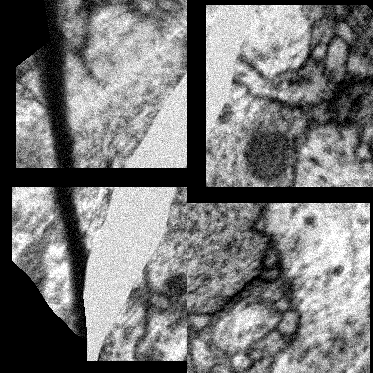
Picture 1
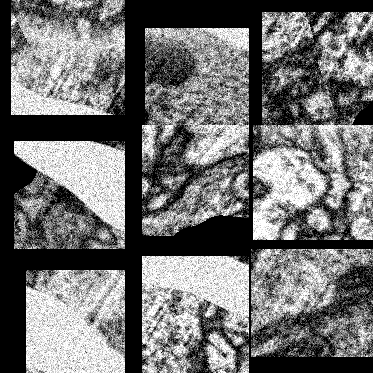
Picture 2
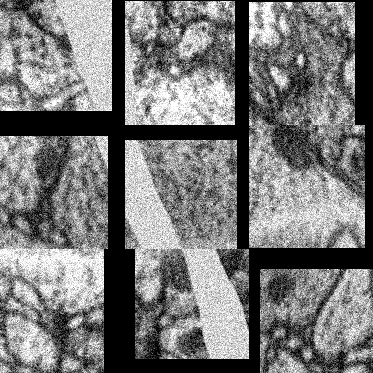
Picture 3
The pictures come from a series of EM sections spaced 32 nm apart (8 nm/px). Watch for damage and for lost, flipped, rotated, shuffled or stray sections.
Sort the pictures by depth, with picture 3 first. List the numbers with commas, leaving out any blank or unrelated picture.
3, 2, 1

